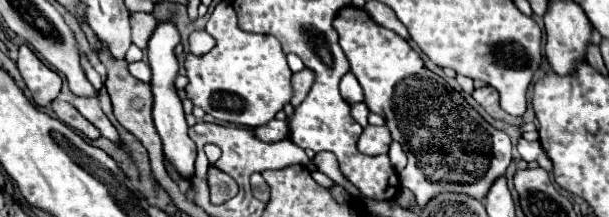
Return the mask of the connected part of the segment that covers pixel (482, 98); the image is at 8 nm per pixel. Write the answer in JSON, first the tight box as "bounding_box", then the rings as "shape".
{"bounding_box":[473,85,521,125],"shape":[[[489,85],[479,87],[479,89],[473,91],[473,99],[475,99],[479,105],[483,105],[483,109],[485,109],[491,117],[503,119],[503,121],[513,123],[513,125],[521,125],[521,119],[511,117],[511,115],[507,115],[507,113],[501,109],[499,97],[497,97],[497,89],[493,89],[493,87],[489,87]]]}

